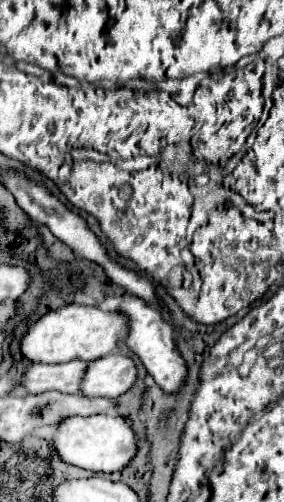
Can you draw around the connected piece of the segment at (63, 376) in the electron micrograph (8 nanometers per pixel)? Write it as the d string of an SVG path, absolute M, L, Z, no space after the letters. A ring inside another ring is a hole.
M68 361L60 365L44 365L32 363L26 367L20 385L28 393L46 393L46 391L62 391L76 393L80 383L80 373L84 373L84 361Z

